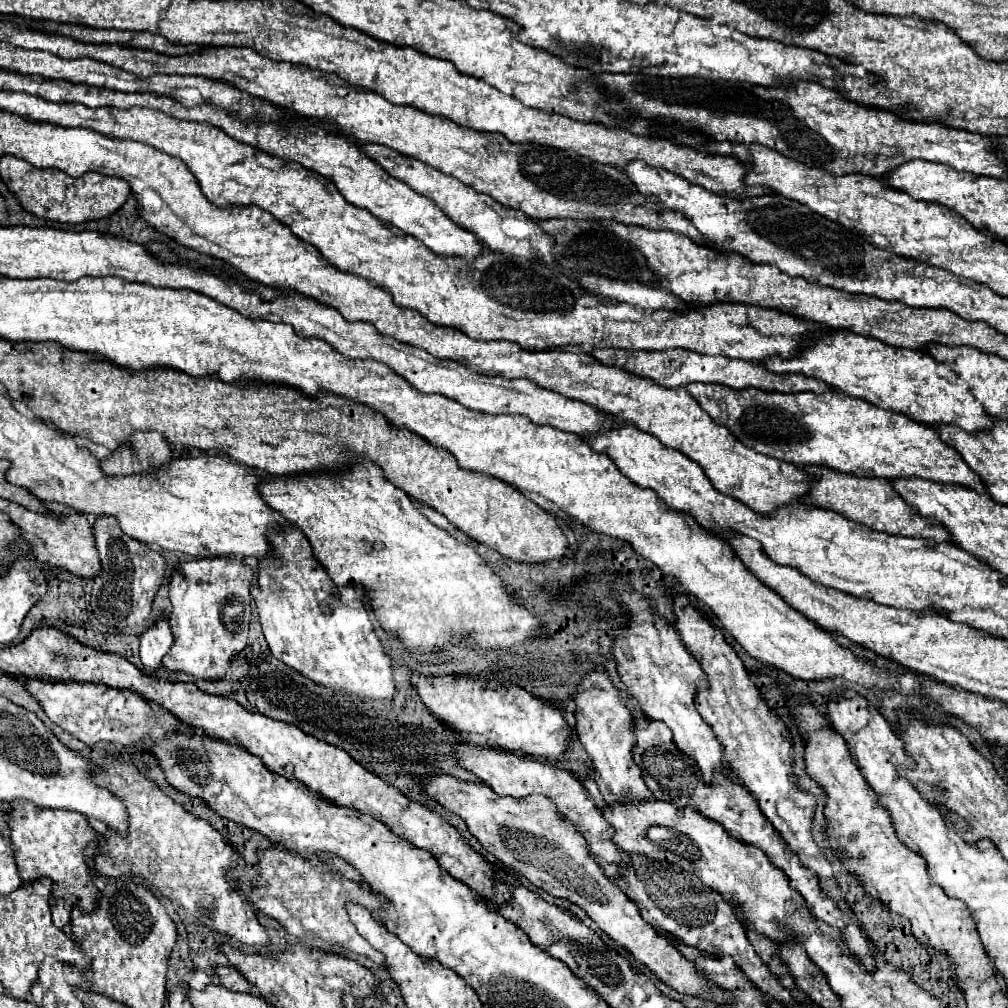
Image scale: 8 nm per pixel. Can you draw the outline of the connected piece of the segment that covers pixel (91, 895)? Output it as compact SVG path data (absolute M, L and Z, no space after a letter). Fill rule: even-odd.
M12 802L12 812L10 812L10 838L14 846L14 856L16 856L16 866L24 882L34 882L38 878L50 878L54 882L52 886L52 898L56 900L68 900L70 904L78 906L80 910L96 910L100 902L100 890L92 882L92 876L88 872L84 852L90 842L98 842L100 834L92 830L88 820L78 814L78 812L68 812L68 810L40 810L32 806L32 802Z

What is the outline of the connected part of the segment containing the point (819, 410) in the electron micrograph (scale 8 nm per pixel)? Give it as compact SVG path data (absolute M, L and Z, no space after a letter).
M688 384L686 392L722 426L726 426L740 442L746 446L796 464L796 466L828 466L844 474L864 476L864 478L906 478L918 476L924 480L934 482L948 482L948 484L968 484L976 492L984 492L984 484L976 472L968 468L962 456L948 444L944 444L934 428L910 420L904 414L882 410L866 400L846 396L838 390L828 390L824 394L816 392L798 392L798 394L780 394L780 392L762 392L762 390L734 390L722 384Z

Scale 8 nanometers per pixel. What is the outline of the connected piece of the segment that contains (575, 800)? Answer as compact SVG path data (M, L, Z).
M460 744L458 746L458 758L460 758L462 766L468 766L468 770L478 774L478 778L484 780L500 796L526 798L530 794L542 794L542 796L550 798L556 804L558 814L562 814L564 820L574 824L584 834L584 838L588 838L590 852L598 860L604 860L608 864L618 864L618 866L628 866L630 864L628 862L630 854L620 850L612 840L614 838L614 828L598 812L598 808L594 806L594 802L586 794L580 780L576 780L568 770L560 770L560 768L542 764L538 760L518 756L514 752L498 752L498 750L492 750L492 748L486 748L486 746L482 748L482 746L472 746L472 744Z

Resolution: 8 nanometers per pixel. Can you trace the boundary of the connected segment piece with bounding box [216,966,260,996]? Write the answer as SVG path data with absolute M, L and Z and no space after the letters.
M218 966L216 968L216 974L220 978L220 984L224 984L226 988L236 990L236 992L252 992L252 994L260 996L258 990L254 986L250 986L236 968L232 968L232 966Z

